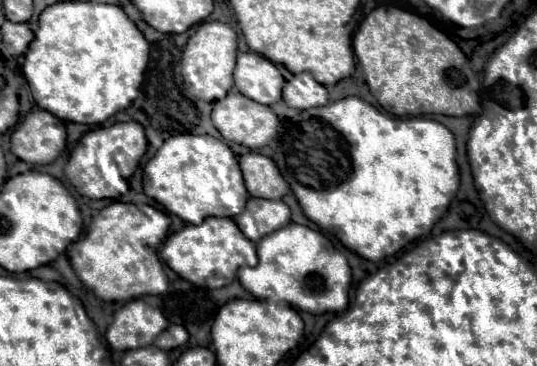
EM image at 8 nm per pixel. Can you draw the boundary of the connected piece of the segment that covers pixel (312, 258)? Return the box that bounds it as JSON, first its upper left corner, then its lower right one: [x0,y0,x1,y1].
[237,223,351,315]

